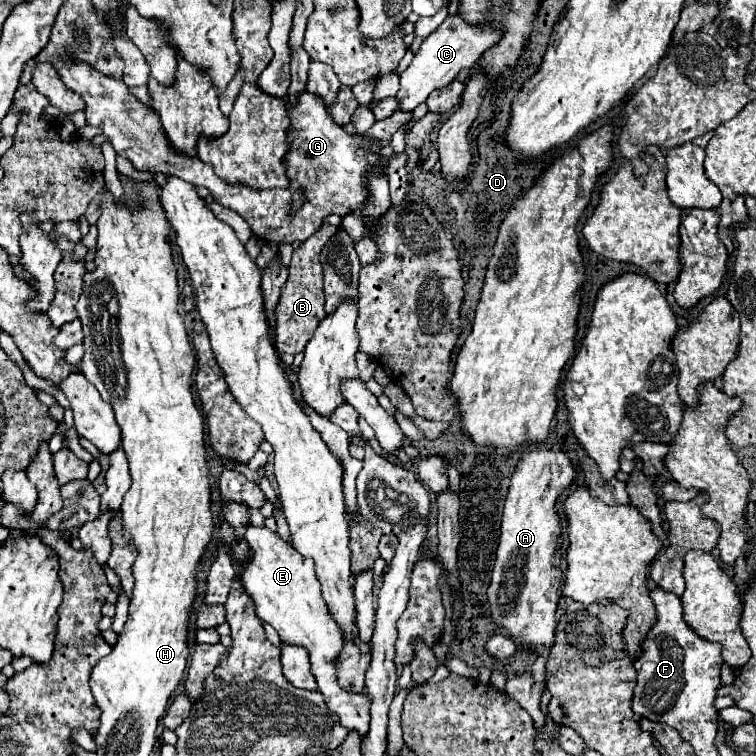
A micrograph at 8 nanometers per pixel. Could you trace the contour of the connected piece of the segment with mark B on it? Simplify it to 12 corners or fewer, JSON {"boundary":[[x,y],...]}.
{"boundary":[[324,224],[292,254],[276,306],[276,350],[302,352],[326,316]]}

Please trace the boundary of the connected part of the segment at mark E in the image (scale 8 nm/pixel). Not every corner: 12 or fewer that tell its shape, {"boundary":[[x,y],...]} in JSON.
{"boundary":[[246,524],[240,582],[256,616],[308,650],[340,724],[368,732],[370,700],[344,692],[344,644],[314,564]]}

